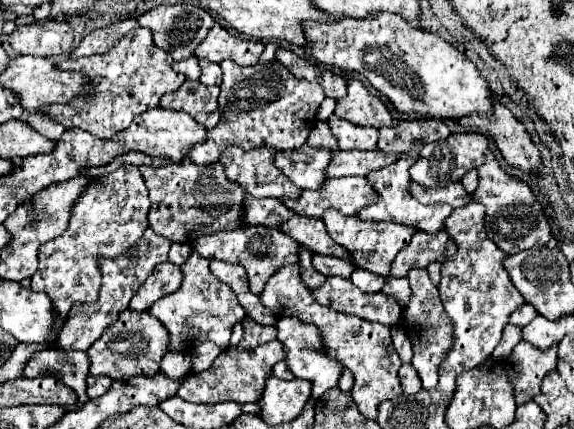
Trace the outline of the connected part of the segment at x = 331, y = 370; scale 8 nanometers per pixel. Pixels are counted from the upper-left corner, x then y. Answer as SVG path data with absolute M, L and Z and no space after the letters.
M281 317L277 321L277 339L283 343L285 351L287 351L287 365L289 369L295 373L295 377L301 377L301 379L309 379L313 383L313 397L321 397L327 389L331 387L337 387L337 381L339 381L339 375L343 371L341 363L337 363L335 359L327 357L321 353L323 349L323 341L321 341L321 333L311 327L311 325L305 325L301 323L299 319L295 317Z

